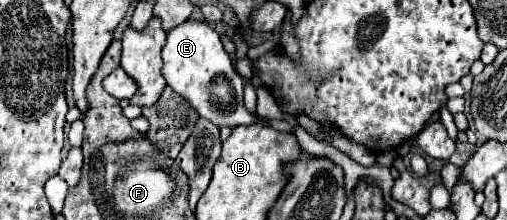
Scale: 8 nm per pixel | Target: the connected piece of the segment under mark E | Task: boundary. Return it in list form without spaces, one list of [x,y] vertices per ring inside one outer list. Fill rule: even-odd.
[[[186,20],[182,26],[176,26],[174,30],[168,30],[166,44],[162,48],[162,60],[164,60],[162,74],[168,82],[168,86],[172,86],[180,96],[184,96],[200,116],[208,118],[216,126],[226,124],[230,128],[240,126],[240,124],[252,124],[252,122],[258,120],[256,114],[250,114],[246,110],[244,100],[242,100],[242,92],[244,92],[246,82],[234,70],[234,62],[226,54],[222,42],[220,42],[220,34],[210,24],[198,22],[198,20]],[[218,74],[224,74],[230,80],[230,86],[234,90],[234,102],[230,104],[230,108],[220,108],[220,106],[212,104],[210,82]]]

